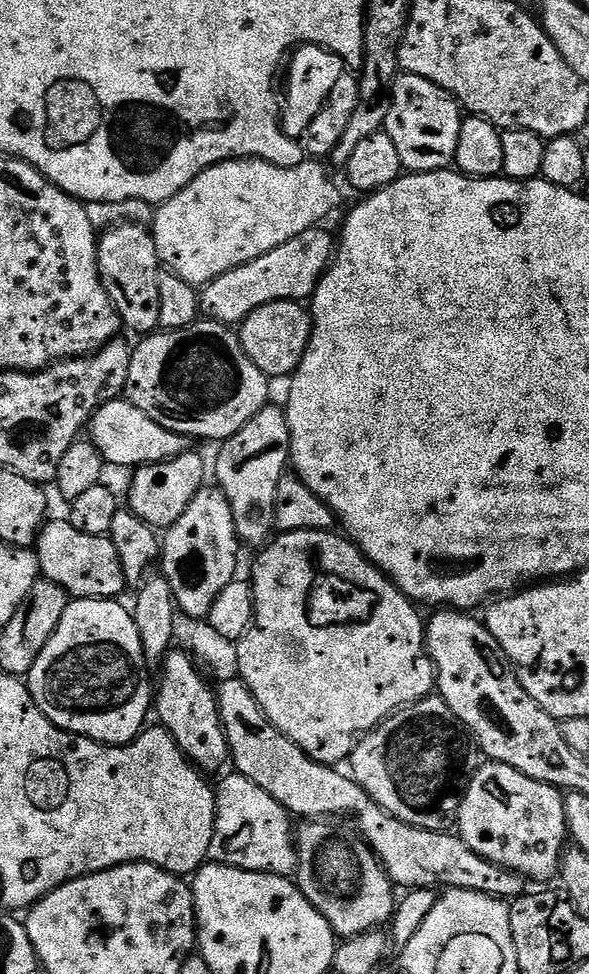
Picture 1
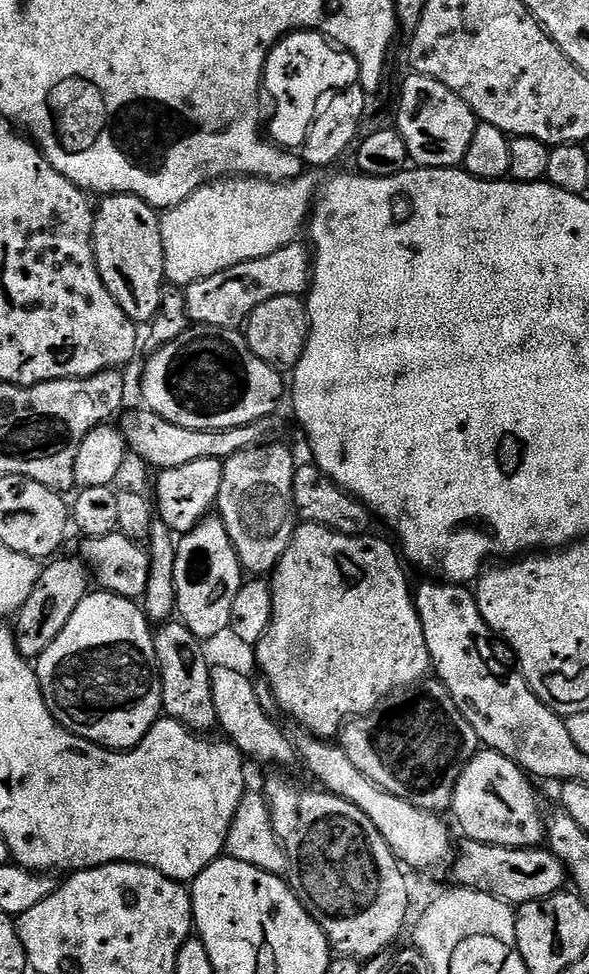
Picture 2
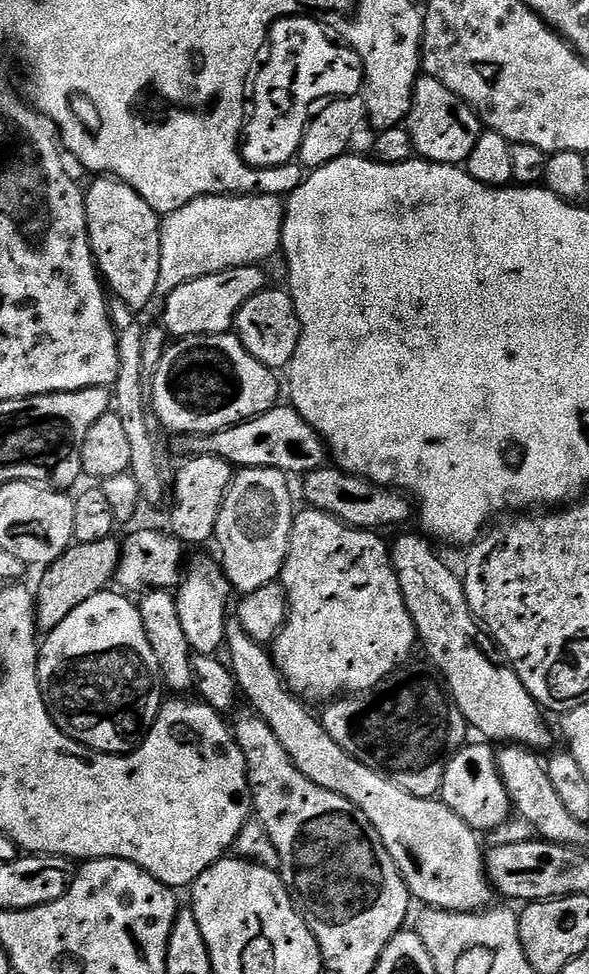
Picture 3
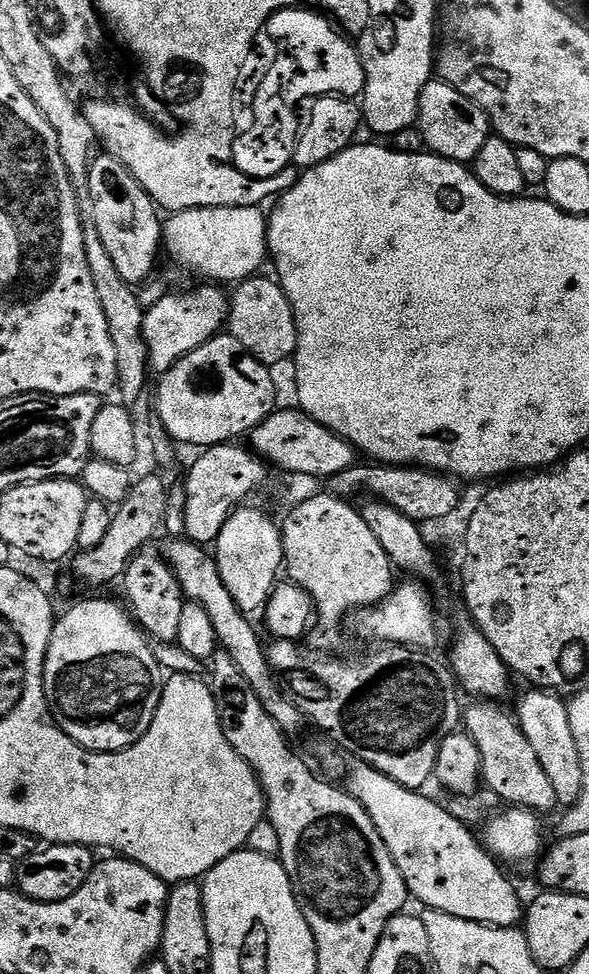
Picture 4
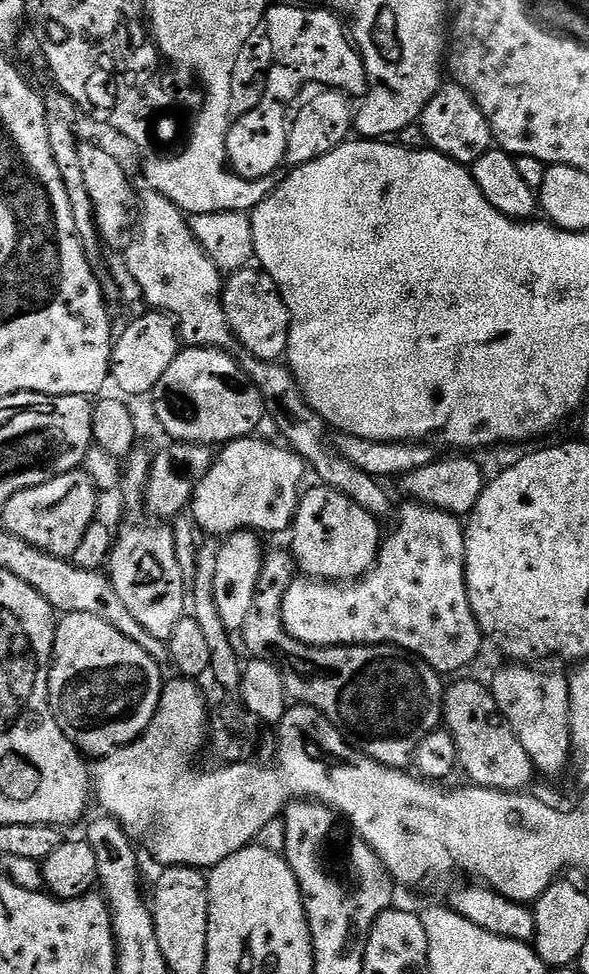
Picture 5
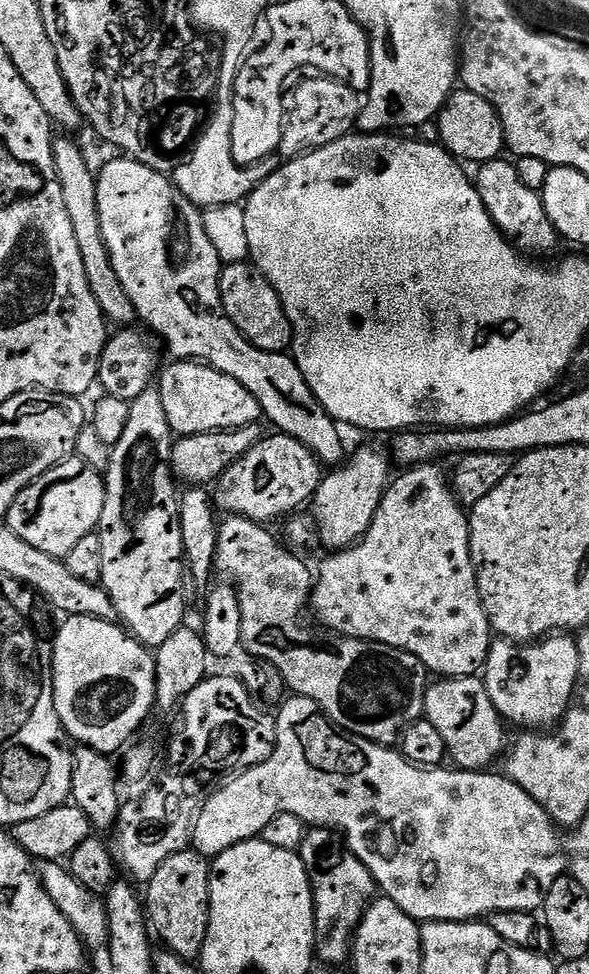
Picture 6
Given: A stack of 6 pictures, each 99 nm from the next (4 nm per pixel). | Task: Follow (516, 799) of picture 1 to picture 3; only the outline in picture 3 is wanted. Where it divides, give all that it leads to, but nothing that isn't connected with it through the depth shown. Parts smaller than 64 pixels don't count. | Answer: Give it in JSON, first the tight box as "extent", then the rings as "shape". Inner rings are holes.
{"extent":[438,742,514,834],"shape":[[[488,742],[479,743],[469,743],[448,761],[438,796],[446,806],[450,806],[450,810],[454,810],[454,814],[458,814],[458,818],[465,820],[471,828],[476,829],[477,833],[485,834],[484,832],[490,831],[491,828],[502,827],[507,822],[508,815],[513,815],[514,809],[512,799],[508,797],[506,786],[500,777],[500,771],[496,768],[496,752],[493,745]]]}

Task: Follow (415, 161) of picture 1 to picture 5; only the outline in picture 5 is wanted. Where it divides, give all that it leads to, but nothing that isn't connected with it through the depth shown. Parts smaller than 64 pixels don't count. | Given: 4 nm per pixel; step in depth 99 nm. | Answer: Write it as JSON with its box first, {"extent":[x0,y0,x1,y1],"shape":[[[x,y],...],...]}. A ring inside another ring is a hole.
{"extent":[418,82,494,164],"shape":[[[455,82],[441,83],[434,98],[430,98],[426,110],[420,115],[418,123],[427,147],[431,151],[441,152],[447,160],[456,164],[475,164],[494,144],[492,128],[488,125],[486,114],[482,114],[476,99],[461,84]]]}

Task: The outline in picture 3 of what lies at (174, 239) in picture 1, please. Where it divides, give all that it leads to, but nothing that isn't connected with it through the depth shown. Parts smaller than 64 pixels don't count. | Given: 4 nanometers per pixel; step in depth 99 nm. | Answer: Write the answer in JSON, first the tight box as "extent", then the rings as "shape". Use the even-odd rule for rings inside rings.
{"extent":[157,196,284,296],"shape":[[[200,196],[163,217],[161,270],[157,293],[169,296],[178,286],[206,274],[247,264],[259,265],[279,253],[284,238],[284,209],[279,196]]]}

